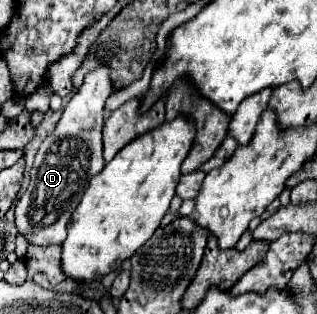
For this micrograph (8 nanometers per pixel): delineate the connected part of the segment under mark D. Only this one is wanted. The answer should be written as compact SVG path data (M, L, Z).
M98 67L88 73L76 95L64 107L56 129L42 141L30 169L30 185L16 203L16 227L30 245L60 245L66 239L66 225L72 217L72 209L78 207L90 179L104 169L102 113L112 91L108 67Z

